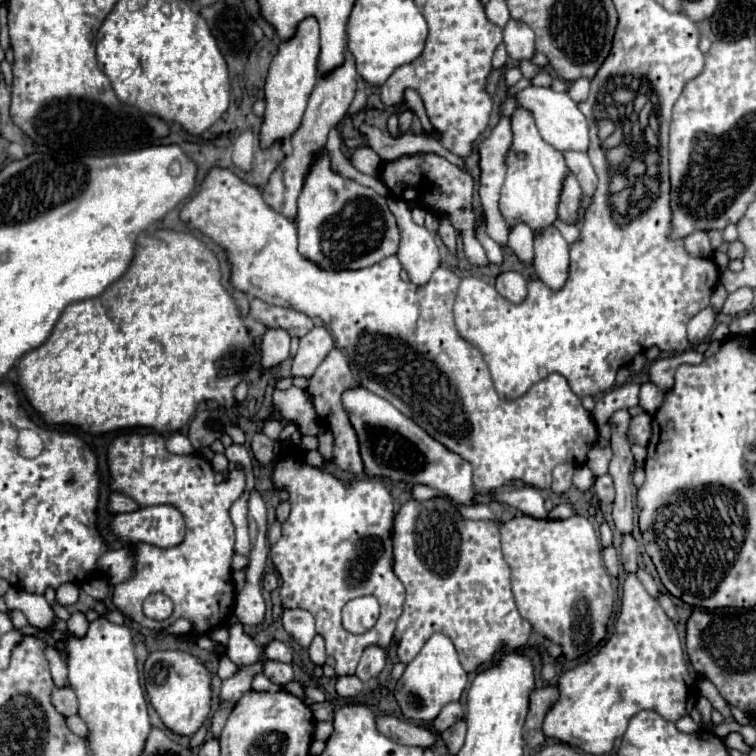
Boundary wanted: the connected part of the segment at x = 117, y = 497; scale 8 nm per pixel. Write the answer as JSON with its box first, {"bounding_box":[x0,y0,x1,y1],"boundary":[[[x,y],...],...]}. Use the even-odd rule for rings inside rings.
{"bounding_box":[109,492,139,514],"boundary":[[[113,492],[109,496],[109,510],[113,514],[119,514],[119,512],[135,512],[137,508],[139,508],[139,504],[135,500],[131,500],[129,496],[125,496],[125,494]]]}

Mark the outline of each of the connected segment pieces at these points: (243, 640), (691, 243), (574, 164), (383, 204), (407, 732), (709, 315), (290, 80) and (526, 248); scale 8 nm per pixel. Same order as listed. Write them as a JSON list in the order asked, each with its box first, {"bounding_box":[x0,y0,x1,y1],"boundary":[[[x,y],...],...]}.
[{"bounding_box":[227,624,261,666],"boundary":[[[233,624],[229,628],[229,634],[231,638],[227,644],[227,658],[231,662],[235,662],[237,666],[247,666],[261,660],[261,646],[243,632],[243,624]]]},{"bounding_box":[685,230,713,256],"boundary":[[[699,230],[699,232],[693,232],[685,238],[685,248],[689,254],[693,256],[711,256],[713,254],[713,248],[709,244],[709,238],[707,238],[707,232]]]},{"bounding_box":[563,152,597,198],"boundary":[[[563,152],[563,156],[565,156],[567,168],[577,176],[577,180],[583,188],[583,194],[587,194],[591,198],[597,188],[597,176],[595,176],[589,156],[585,152]]]},{"bounding_box":[297,150,399,270],"boundary":[[[323,150],[307,172],[297,200],[299,252],[327,270],[357,270],[393,256],[399,248],[399,228],[387,208],[387,198],[355,180],[343,178],[331,168],[329,152]]]},{"bounding_box":[377,716,437,748],"boundary":[[[379,716],[377,728],[379,728],[381,734],[385,734],[389,740],[395,740],[397,744],[431,748],[437,742],[435,732],[431,732],[423,726],[415,726],[407,720],[399,720],[395,716]]]},{"bounding_box":[687,306,719,346],"boundary":[[[707,306],[707,308],[703,308],[699,314],[695,314],[691,318],[691,322],[687,326],[687,332],[689,332],[689,342],[693,346],[701,344],[709,336],[709,332],[711,332],[715,320],[717,320],[717,314],[719,312],[713,306]]]},{"bounding_box":[261,16,319,148],"boundary":[[[313,16],[303,18],[297,24],[295,34],[289,40],[283,40],[277,48],[277,54],[269,66],[269,74],[265,80],[265,122],[261,126],[261,146],[267,148],[275,140],[289,138],[301,124],[303,112],[307,108],[307,100],[319,78],[319,24]]]},{"bounding_box":[507,224,533,262],"boundary":[[[515,224],[509,232],[507,244],[519,256],[521,262],[533,262],[533,230],[527,224]]]}]

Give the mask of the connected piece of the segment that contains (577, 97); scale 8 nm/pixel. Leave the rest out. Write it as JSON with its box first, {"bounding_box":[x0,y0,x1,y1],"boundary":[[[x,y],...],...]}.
{"bounding_box":[569,78,589,102],"boundary":[[[579,78],[579,80],[575,80],[575,82],[569,86],[569,96],[571,96],[575,102],[585,100],[587,94],[589,94],[589,80],[587,80],[587,78]]]}

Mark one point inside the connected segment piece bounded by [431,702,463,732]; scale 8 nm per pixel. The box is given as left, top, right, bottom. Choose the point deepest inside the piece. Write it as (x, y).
(452, 712)

